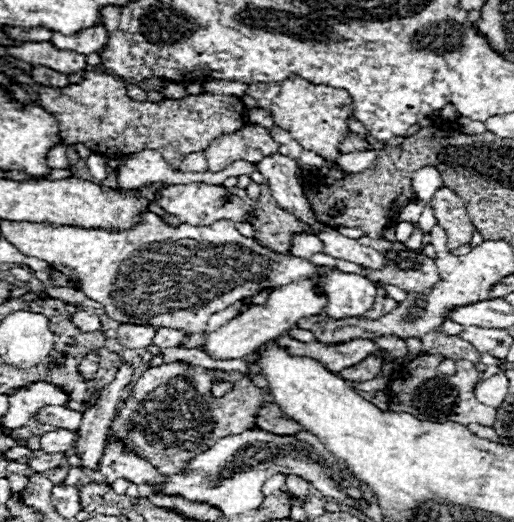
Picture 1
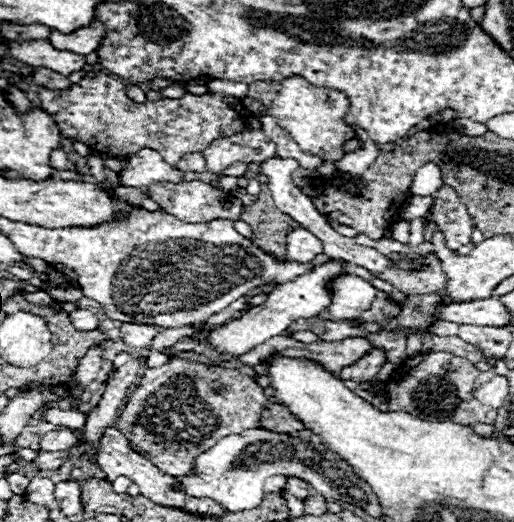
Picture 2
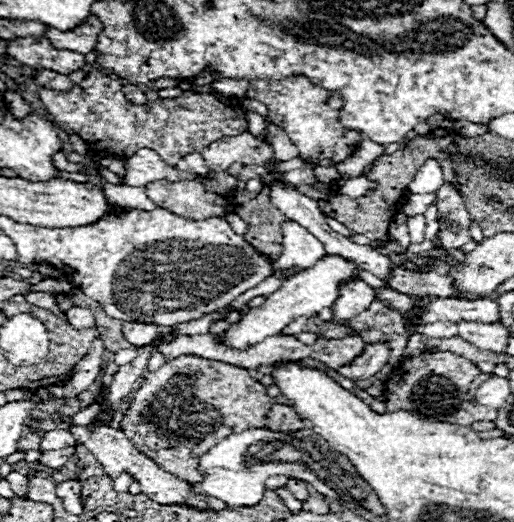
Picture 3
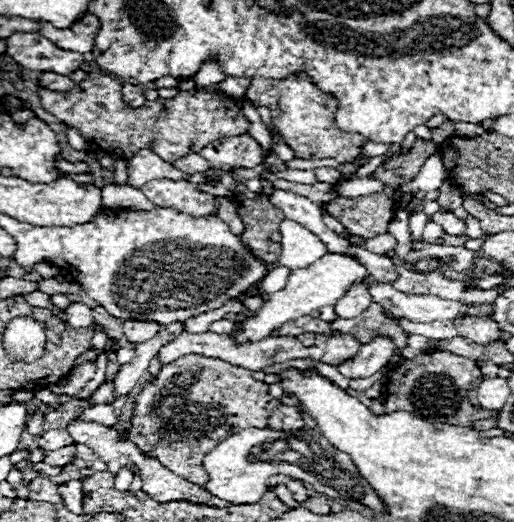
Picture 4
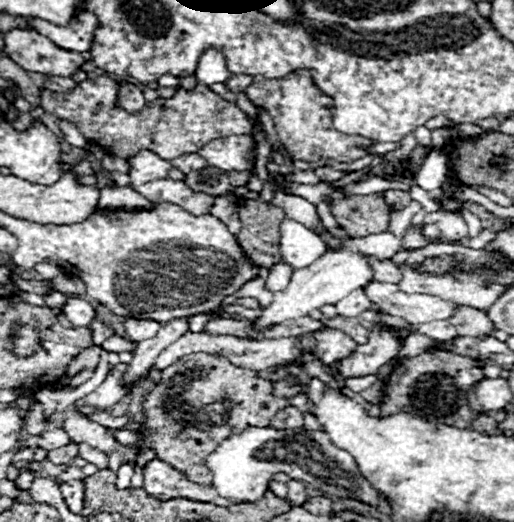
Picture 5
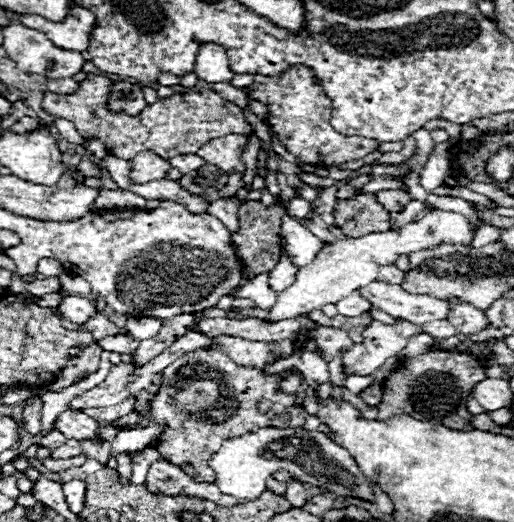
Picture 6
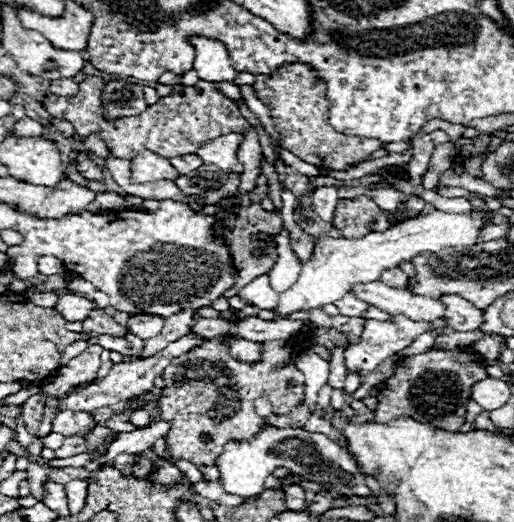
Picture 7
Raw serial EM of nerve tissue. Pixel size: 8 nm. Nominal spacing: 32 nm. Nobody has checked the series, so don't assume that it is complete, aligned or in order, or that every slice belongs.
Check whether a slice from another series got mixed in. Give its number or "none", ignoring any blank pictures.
none

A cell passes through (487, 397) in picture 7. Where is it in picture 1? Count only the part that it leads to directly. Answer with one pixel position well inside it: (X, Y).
(492, 393)

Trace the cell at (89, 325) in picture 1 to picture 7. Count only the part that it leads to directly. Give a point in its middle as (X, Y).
(75, 308)

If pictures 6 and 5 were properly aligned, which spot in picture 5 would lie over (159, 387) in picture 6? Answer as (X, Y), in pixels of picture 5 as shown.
(159, 387)

